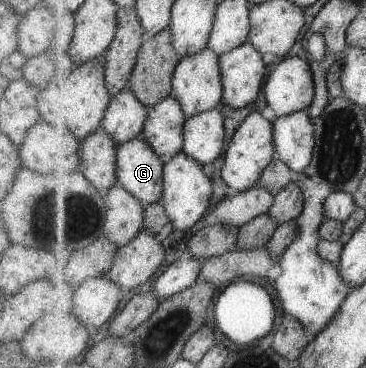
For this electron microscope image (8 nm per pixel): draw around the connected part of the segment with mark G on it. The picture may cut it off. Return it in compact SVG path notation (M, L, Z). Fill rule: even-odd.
M139 136L118 147L118 176L122 187L128 189L144 206L161 202L164 199L164 167L163 159Z

